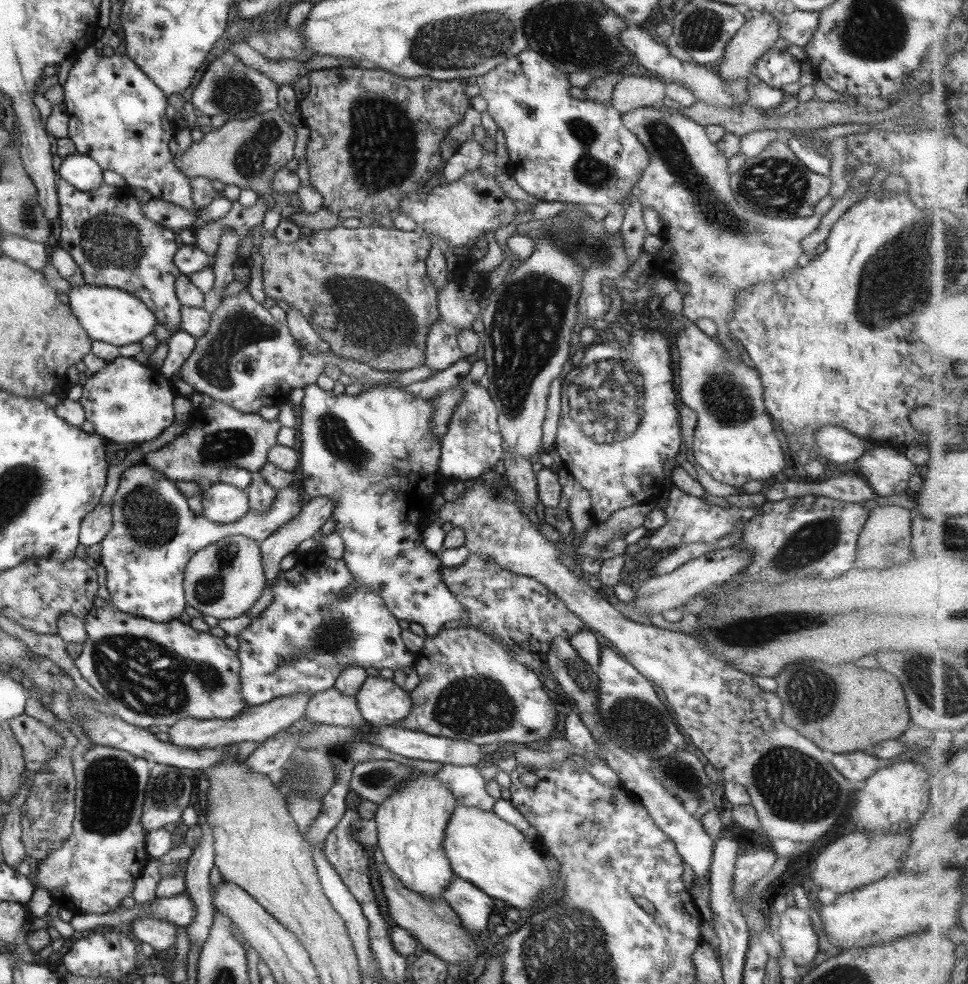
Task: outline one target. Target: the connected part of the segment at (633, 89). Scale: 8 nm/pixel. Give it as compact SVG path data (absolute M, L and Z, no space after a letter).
M622 74L607 104L622 115L633 109L660 104L663 97L664 83L659 79Z

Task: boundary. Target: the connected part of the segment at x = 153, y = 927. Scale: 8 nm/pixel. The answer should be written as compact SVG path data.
M147 916L142 919L135 919L130 924L130 928L137 941L149 944L158 954L173 946L175 942L174 925L171 922Z

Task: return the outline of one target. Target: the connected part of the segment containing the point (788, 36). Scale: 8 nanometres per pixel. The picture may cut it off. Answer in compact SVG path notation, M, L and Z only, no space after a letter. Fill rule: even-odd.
M793 10L790 14L781 12L778 18L778 37L793 46L806 45L817 26L818 12Z

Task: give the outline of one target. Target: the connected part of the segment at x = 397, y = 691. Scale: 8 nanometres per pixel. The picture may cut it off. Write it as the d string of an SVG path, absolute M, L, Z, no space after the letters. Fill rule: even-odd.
M367 677L354 697L364 723L375 729L393 725L411 712L409 693L392 679Z

